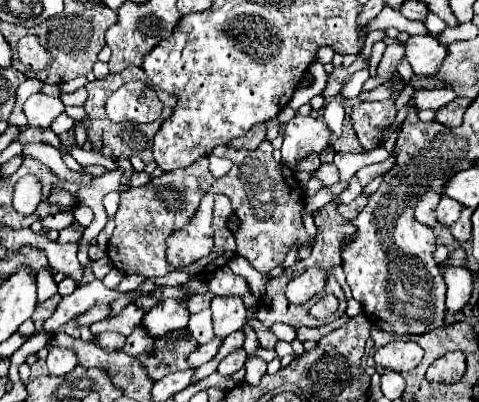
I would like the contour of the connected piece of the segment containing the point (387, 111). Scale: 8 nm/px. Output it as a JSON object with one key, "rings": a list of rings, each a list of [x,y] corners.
{"rings":[[[394,74],[390,78],[390,84],[394,86],[394,92],[384,102],[360,102],[350,112],[350,122],[354,126],[354,132],[362,144],[364,150],[372,150],[378,146],[378,126],[388,126],[394,120],[396,114],[396,98],[404,90],[406,82],[400,78],[400,74]]]}

